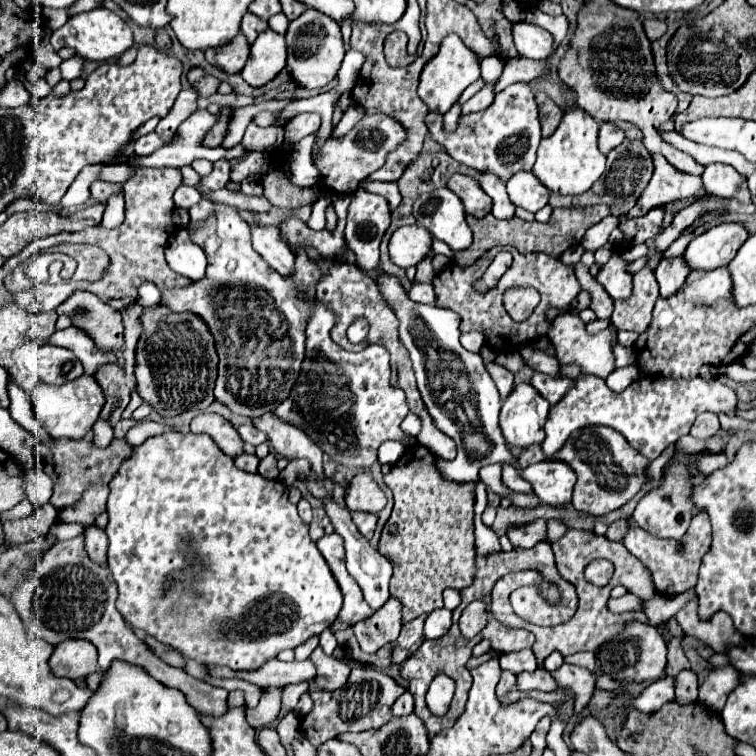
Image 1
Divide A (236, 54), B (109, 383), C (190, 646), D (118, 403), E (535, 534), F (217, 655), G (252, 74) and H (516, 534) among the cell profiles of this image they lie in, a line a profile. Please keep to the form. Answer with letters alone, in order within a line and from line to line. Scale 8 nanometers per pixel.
A
B D
C F
E H
G

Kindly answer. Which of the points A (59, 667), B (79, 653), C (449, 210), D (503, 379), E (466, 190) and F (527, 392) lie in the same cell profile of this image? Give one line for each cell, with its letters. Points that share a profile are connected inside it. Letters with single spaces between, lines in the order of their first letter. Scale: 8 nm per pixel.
A B
C
D
E
F

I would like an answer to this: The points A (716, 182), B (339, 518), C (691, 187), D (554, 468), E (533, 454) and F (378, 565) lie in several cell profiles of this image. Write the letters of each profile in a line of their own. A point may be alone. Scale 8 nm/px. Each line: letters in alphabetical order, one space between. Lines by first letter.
A
B F
C
D
E

